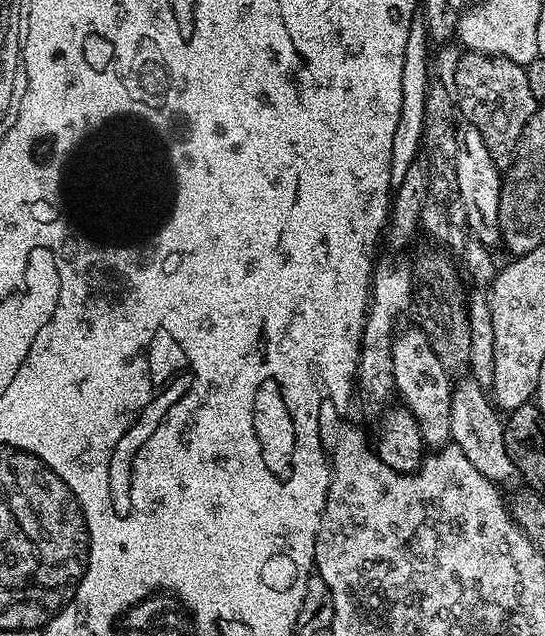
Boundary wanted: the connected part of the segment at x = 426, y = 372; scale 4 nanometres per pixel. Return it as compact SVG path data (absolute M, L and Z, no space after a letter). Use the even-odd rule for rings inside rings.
M411 325L398 332L393 341L393 381L402 406L413 413L413 421L417 421L417 429L421 429L424 444L431 449L442 449L451 443L451 426L449 425L449 409L451 408L451 388L453 379L443 368L437 353L433 353L433 345L429 345L429 337L418 325Z

